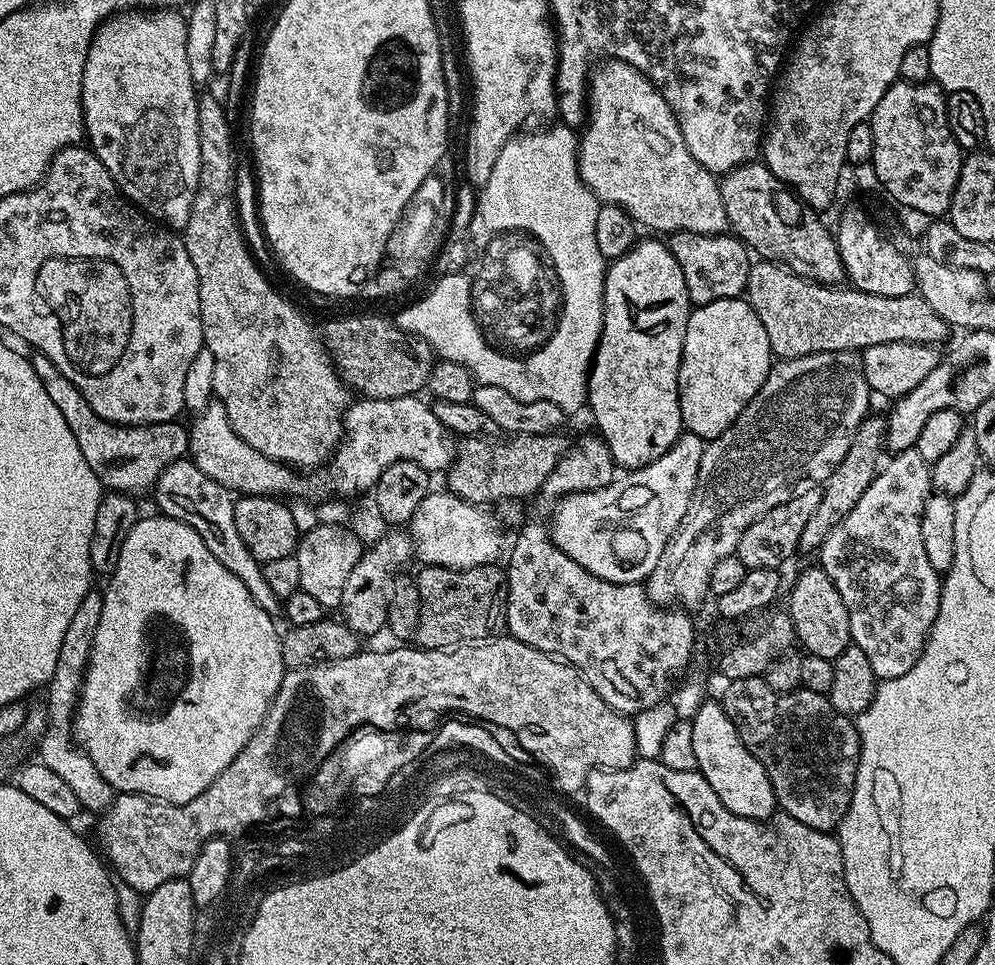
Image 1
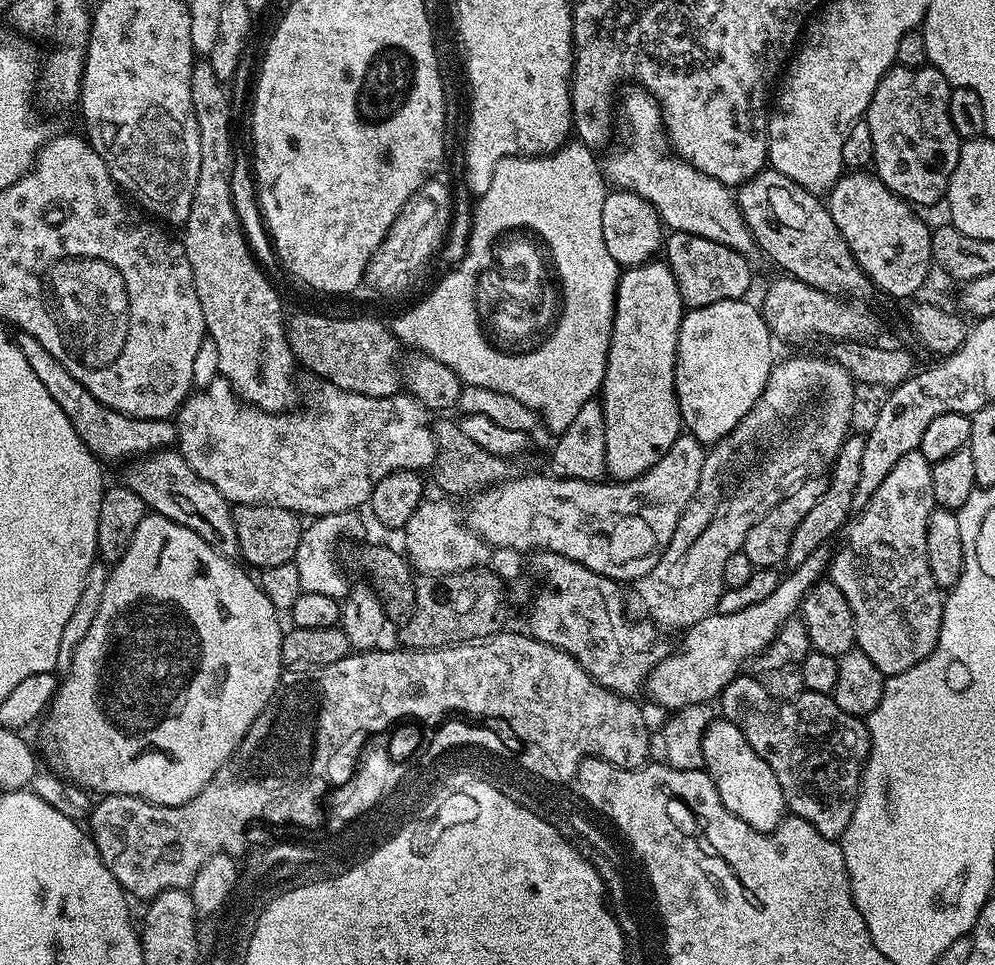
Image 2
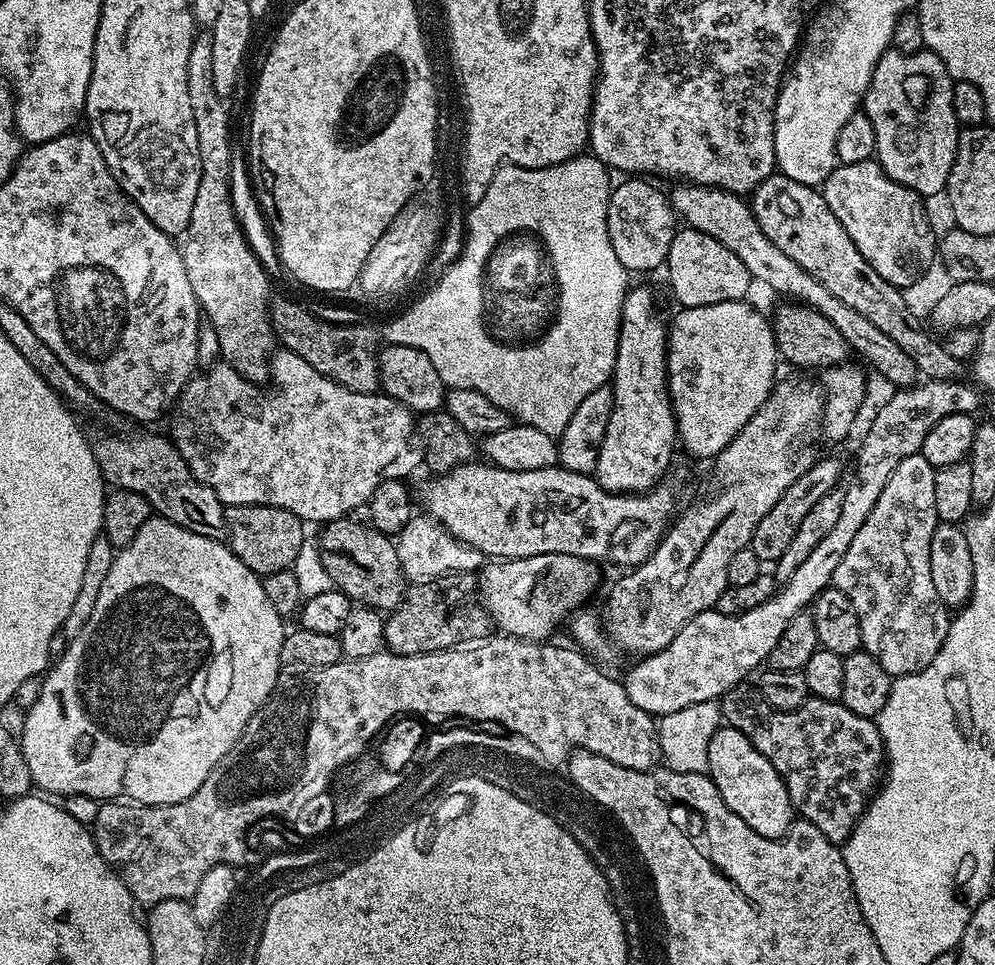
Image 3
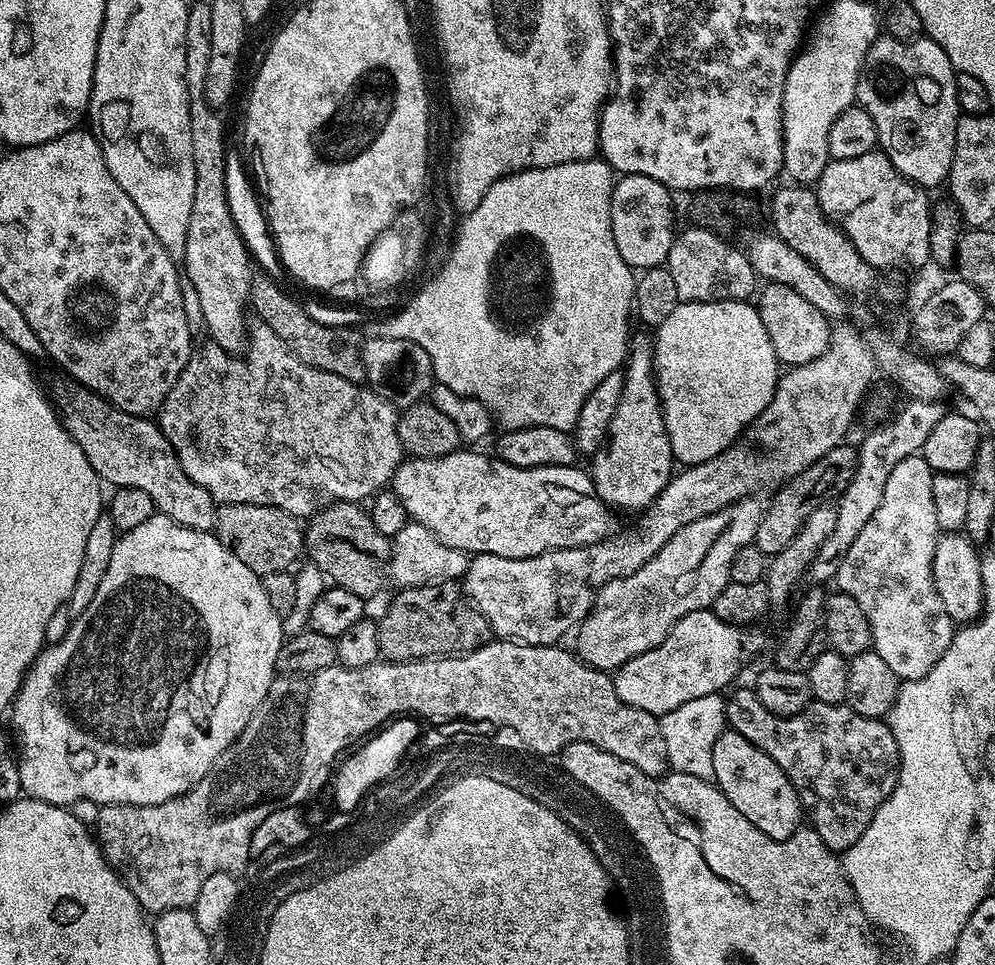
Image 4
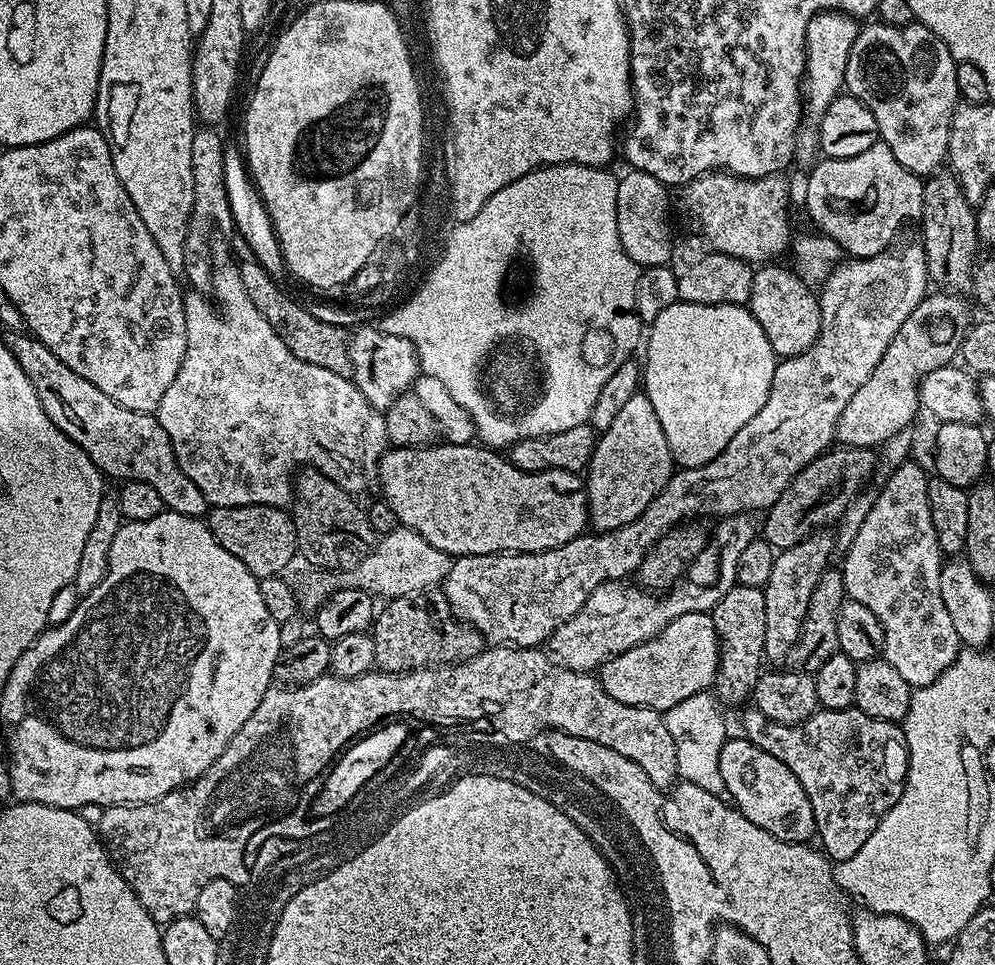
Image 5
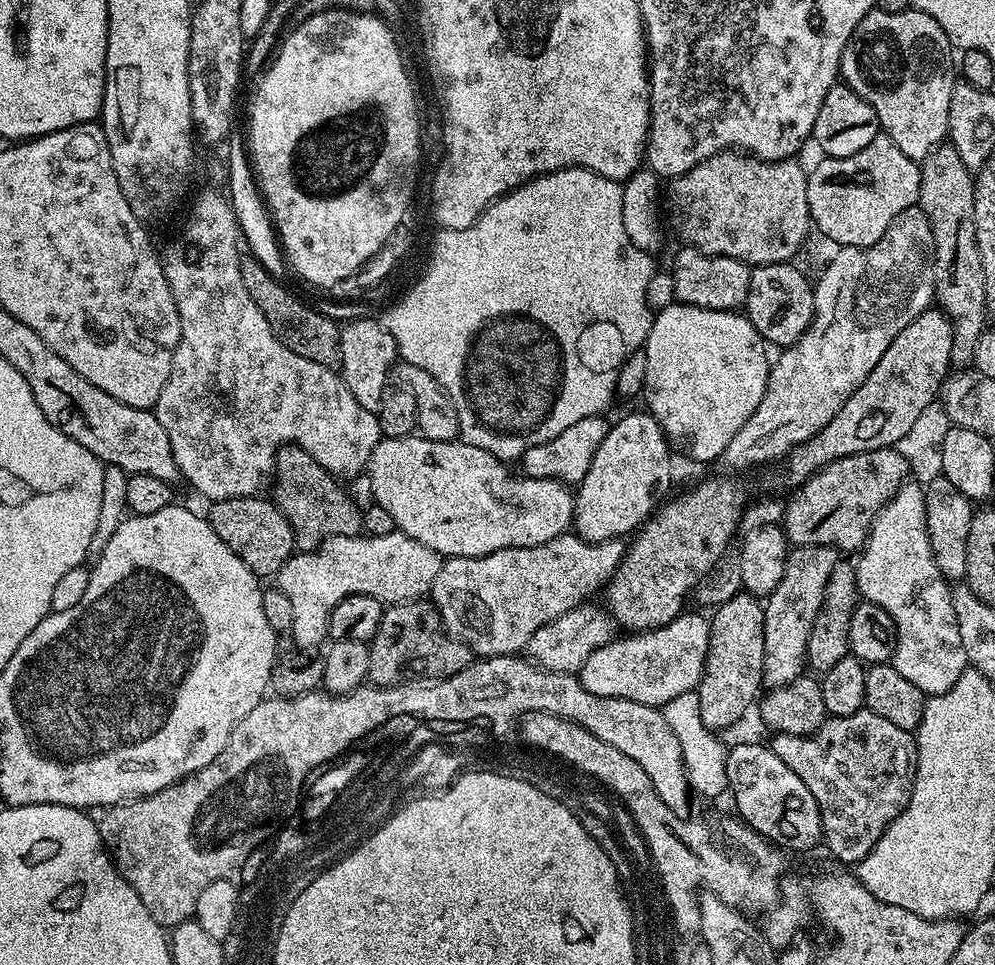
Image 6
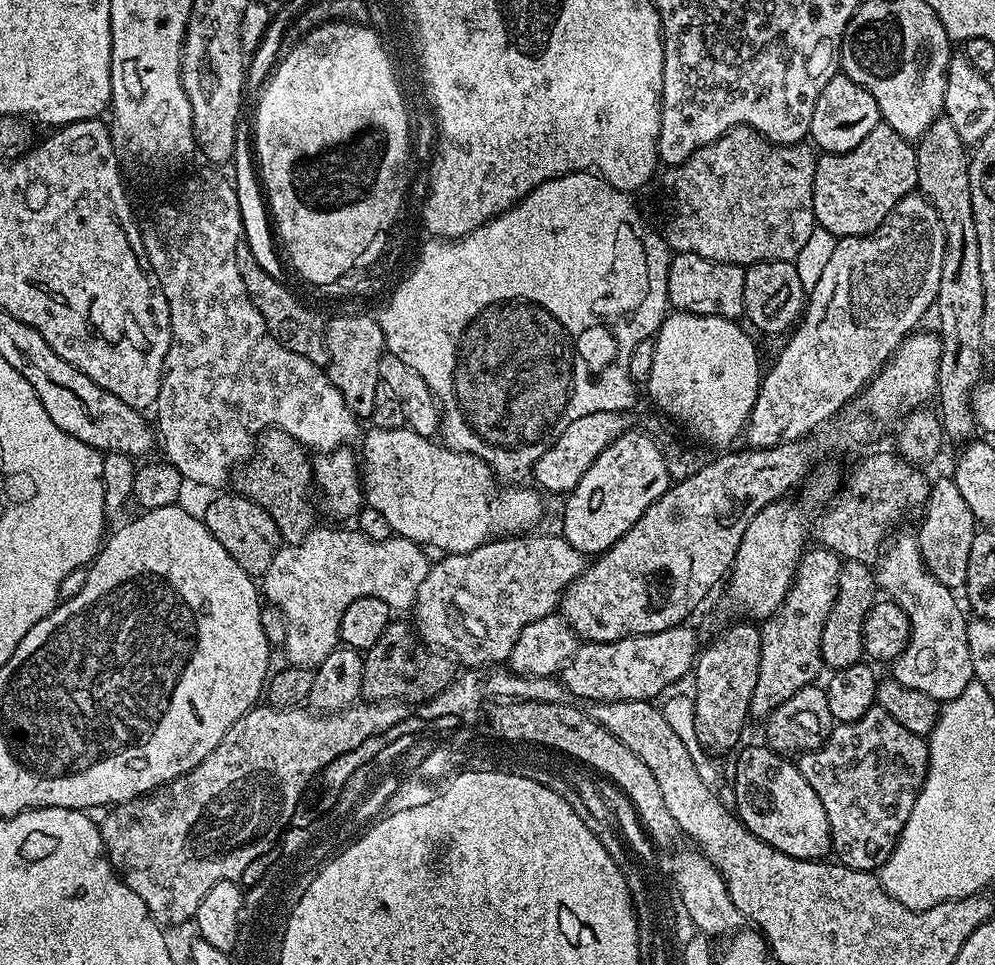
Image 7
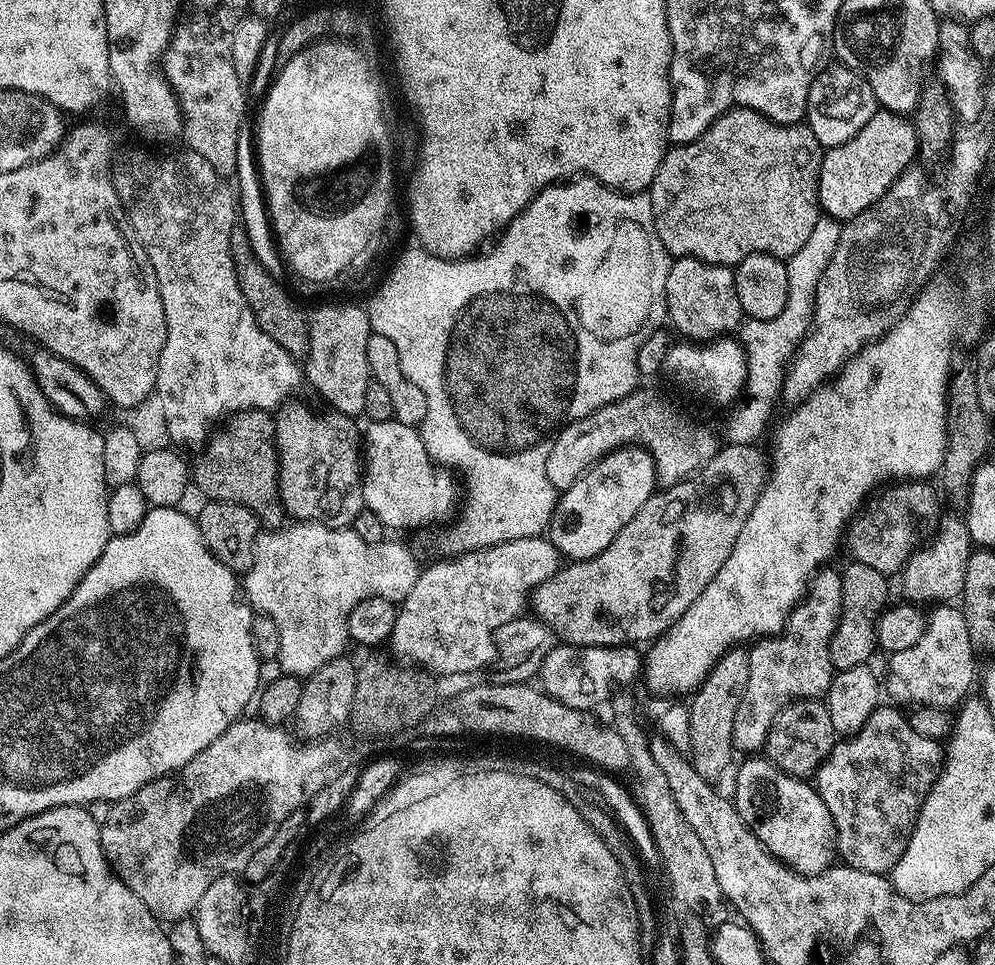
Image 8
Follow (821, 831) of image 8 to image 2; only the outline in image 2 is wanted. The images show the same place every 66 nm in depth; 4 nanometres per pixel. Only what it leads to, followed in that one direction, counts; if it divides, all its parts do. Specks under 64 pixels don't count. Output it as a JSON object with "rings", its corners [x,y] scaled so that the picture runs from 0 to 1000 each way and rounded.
{"rings":[[[717,744],[714,752],[710,752],[710,761],[706,761],[707,799],[718,810],[722,819],[722,827],[734,844],[744,846],[750,856],[763,862],[777,863],[785,857],[790,847],[790,834],[786,815],[782,815],[782,806],[778,806],[778,798],[758,781],[754,769],[738,752],[738,748],[727,744]]]}

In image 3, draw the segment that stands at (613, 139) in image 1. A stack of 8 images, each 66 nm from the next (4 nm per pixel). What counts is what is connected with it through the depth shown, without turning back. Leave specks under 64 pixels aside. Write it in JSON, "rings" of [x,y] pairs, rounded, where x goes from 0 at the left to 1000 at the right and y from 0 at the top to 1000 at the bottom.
{"rings":[[[683,189],[678,193],[680,195],[673,199],[673,208],[679,224],[690,235],[706,242],[714,242],[714,247],[722,247],[722,251],[726,251],[730,259],[738,259],[738,263],[746,267],[746,276],[754,280],[761,295],[769,294],[770,297],[785,303],[788,309],[795,308],[797,312],[818,319],[834,334],[838,334],[838,342],[842,342],[842,346],[850,350],[853,362],[859,368],[861,365],[869,378],[877,377],[894,397],[901,398],[896,400],[902,403],[916,402],[922,397],[923,387],[915,367],[911,367],[911,363],[907,363],[907,359],[903,359],[898,350],[890,350],[890,346],[886,346],[886,342],[882,342],[878,334],[866,330],[862,321],[854,321],[850,313],[838,309],[838,305],[834,305],[834,301],[830,301],[830,296],[826,296],[826,292],[822,292],[816,284],[810,284],[810,280],[806,280],[802,272],[786,263],[786,259],[782,259],[782,255],[778,255],[778,251],[774,251],[774,247],[766,242],[766,234],[762,234],[751,206],[739,199],[727,199],[725,195],[709,195],[707,191]]]}

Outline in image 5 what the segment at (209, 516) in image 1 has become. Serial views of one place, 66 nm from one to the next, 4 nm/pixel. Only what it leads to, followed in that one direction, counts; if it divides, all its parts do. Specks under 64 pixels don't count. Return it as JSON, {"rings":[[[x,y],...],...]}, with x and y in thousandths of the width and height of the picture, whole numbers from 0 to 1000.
{"rings":[[[12,346],[6,353],[18,379],[22,379],[22,388],[30,392],[30,400],[34,400],[34,408],[38,412],[40,423],[46,425],[50,437],[54,437],[54,441],[58,441],[62,450],[69,452],[91,475],[94,483],[101,486],[106,494],[114,493],[117,499],[126,497],[151,499],[151,504],[159,508],[159,516],[163,516],[166,527],[184,535],[201,537],[210,530],[211,523],[203,508],[199,508],[199,504],[195,504],[195,499],[191,499],[191,495],[187,495],[187,491],[179,483],[171,454],[167,446],[163,446],[163,441],[157,436],[156,430],[127,425],[127,421],[119,421],[115,412],[107,412],[107,408],[103,408],[103,404],[98,404],[94,396],[86,396],[82,388],[74,388],[74,383],[70,383],[70,379],[66,379],[66,375],[62,375],[58,367],[54,367],[31,346]]]}

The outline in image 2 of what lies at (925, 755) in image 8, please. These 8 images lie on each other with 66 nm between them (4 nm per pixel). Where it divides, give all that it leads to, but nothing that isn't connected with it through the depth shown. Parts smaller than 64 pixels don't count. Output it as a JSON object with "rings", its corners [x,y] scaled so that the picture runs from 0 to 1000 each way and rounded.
{"rings":[[[756,698],[738,702],[724,716],[722,738],[746,756],[758,781],[778,798],[791,840],[809,850],[815,861],[843,872],[850,856],[854,856],[868,793],[876,777],[871,749],[865,743],[846,738],[835,721],[821,717],[809,715],[797,725],[774,723]]]}

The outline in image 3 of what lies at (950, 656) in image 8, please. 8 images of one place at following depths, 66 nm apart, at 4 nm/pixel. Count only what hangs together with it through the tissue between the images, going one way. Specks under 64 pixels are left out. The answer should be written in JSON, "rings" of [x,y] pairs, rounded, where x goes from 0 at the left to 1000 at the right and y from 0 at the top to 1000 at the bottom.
{"rings":[[[924,470],[915,475],[907,475],[894,491],[894,499],[886,508],[882,520],[878,520],[878,528],[874,528],[874,537],[866,544],[866,549],[858,553],[858,562],[854,562],[854,570],[846,577],[842,591],[838,591],[836,605],[854,624],[858,624],[858,632],[862,632],[862,645],[866,649],[866,672],[873,676],[899,703],[919,698],[927,694],[943,678],[947,665],[951,665],[951,657],[955,646],[955,631],[943,620],[943,611],[939,611],[939,599],[935,599],[935,558],[939,558],[939,549],[943,542],[939,524],[939,491],[941,486],[931,475]]]}

